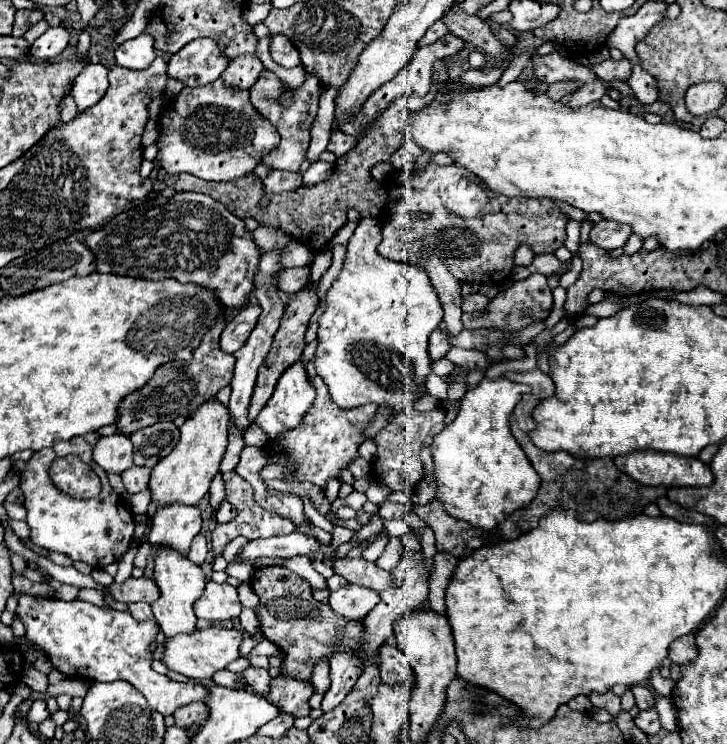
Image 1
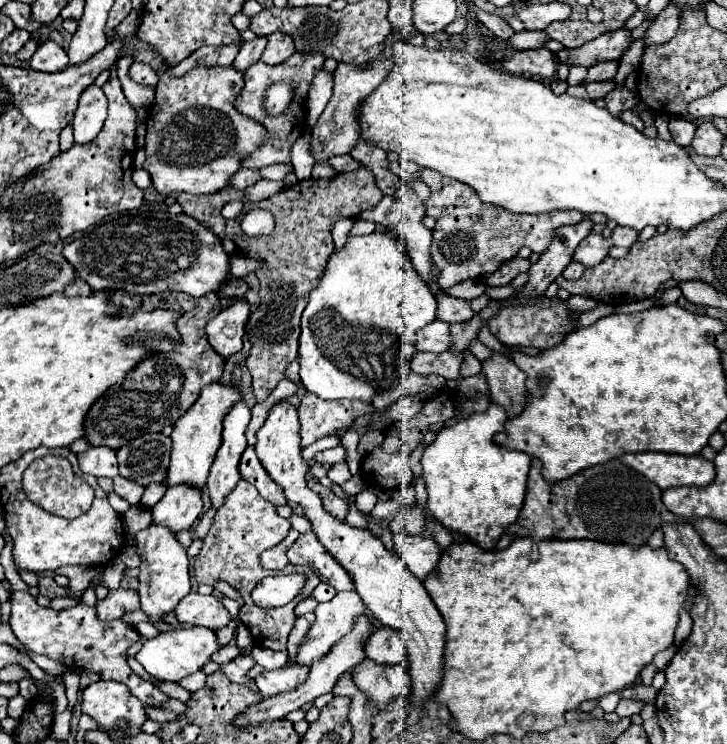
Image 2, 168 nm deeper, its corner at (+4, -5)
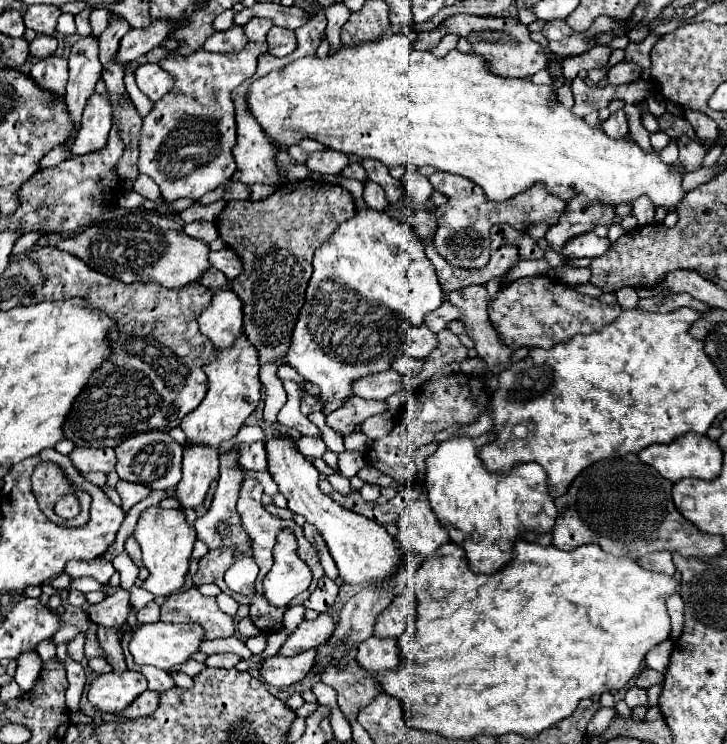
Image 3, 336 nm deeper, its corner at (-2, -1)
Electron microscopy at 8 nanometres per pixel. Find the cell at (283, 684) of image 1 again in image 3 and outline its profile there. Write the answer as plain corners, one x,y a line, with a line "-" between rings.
310,649
310,651
294,655
294,657
274,655
262,663
260,675
266,683
270,683
274,687
290,687
290,685
302,681
312,671
314,657
316,657
316,649

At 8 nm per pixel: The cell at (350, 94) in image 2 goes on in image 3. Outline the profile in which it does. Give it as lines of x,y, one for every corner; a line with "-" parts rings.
316,151
310,153
306,165
310,171
320,173
320,175
338,175
342,173
342,169
350,163
350,157
346,153
338,153
338,151

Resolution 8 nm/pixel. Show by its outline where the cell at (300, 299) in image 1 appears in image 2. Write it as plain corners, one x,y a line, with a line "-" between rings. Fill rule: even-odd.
364,165
352,173
338,173
332,179
298,181
296,185
286,187
274,197
258,203
244,201
244,191
234,187
224,187
220,193
212,195
196,197
190,193
180,193
176,197
184,213
196,217
198,221
204,221
204,225
208,225
218,237
234,239
248,257
256,257
266,263
262,271
256,271
260,279
260,309
252,311
246,325
254,343
246,359
246,367
252,375
256,403
262,403
276,389
278,381
286,373
288,363
298,355
300,317
304,313
304,305
308,305
308,293
318,285
320,273
324,271
324,265
334,251
334,241
330,235
332,225
338,219
356,217
366,209
374,209
382,197
384,195
378,189
376,179
372,173
368,173
368,169
364,169
-
228,201
244,201
244,209
236,219
224,219
220,213
222,205
-
254,207
268,209
276,217
276,227
266,237
248,237
240,229
244,213

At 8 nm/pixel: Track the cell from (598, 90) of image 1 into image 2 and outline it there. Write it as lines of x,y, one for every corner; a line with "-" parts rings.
602,81
602,83
590,83
590,85
586,85
586,91
588,91
588,97
592,99
592,101
596,101
596,99
604,99
610,91
612,91
612,81

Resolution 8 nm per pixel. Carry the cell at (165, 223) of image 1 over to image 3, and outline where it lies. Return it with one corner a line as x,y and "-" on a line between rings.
130,211
114,219
104,219
74,237
60,239
58,249
68,251
82,259
92,269
114,277
122,283
158,283
162,287
174,289
194,283
210,267
208,251
204,241
188,237
174,219
156,215
152,211

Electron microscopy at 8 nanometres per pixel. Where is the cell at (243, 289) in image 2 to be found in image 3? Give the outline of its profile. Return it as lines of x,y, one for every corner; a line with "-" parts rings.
210,267
210,269
204,273
204,277
198,279
198,283
204,285
204,287
210,287
210,289
216,289
216,287
222,287
224,283
228,283
228,281
226,281
224,273
220,273
218,269

